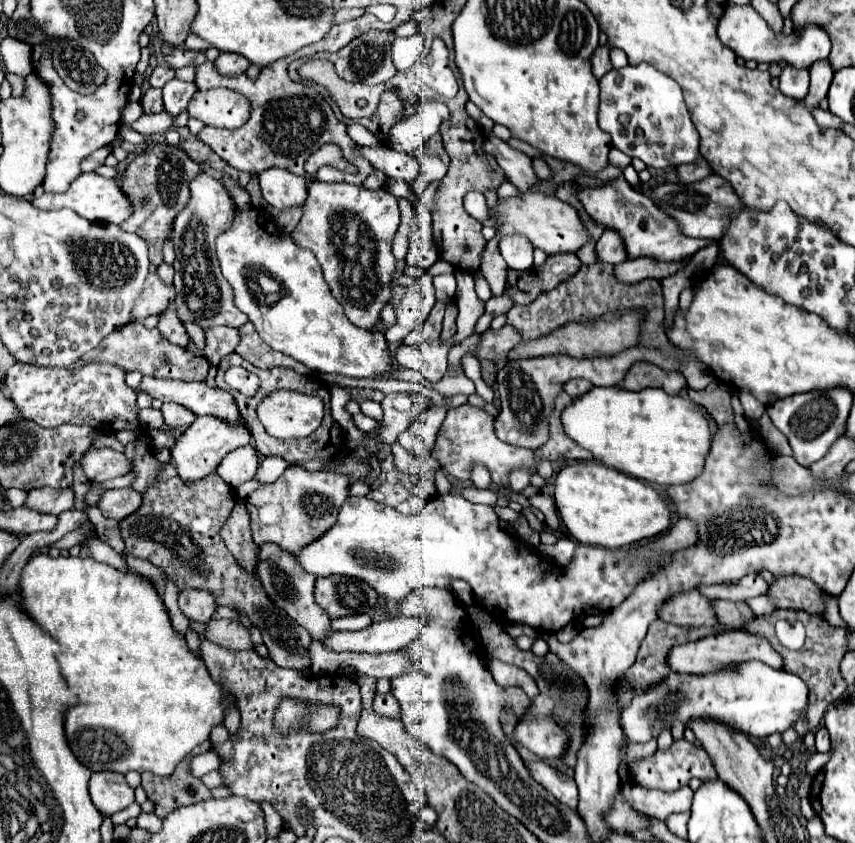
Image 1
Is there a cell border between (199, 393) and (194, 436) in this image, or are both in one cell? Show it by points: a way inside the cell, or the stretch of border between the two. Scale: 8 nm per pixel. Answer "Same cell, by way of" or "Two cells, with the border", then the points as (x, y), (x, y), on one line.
Two cells, with the border (197, 417), (212, 415), (229, 421), (238, 421), (241, 417)

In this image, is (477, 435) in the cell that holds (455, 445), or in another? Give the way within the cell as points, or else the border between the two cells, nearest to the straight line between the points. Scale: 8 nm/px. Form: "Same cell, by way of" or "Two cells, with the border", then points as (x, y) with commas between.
Same cell, by way of (455, 444)

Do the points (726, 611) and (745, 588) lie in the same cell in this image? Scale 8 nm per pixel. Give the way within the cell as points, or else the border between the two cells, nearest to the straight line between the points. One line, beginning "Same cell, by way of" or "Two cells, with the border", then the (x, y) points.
Two cells, with the border (713, 601), (717, 599), (729, 600), (732, 602), (746, 601)

